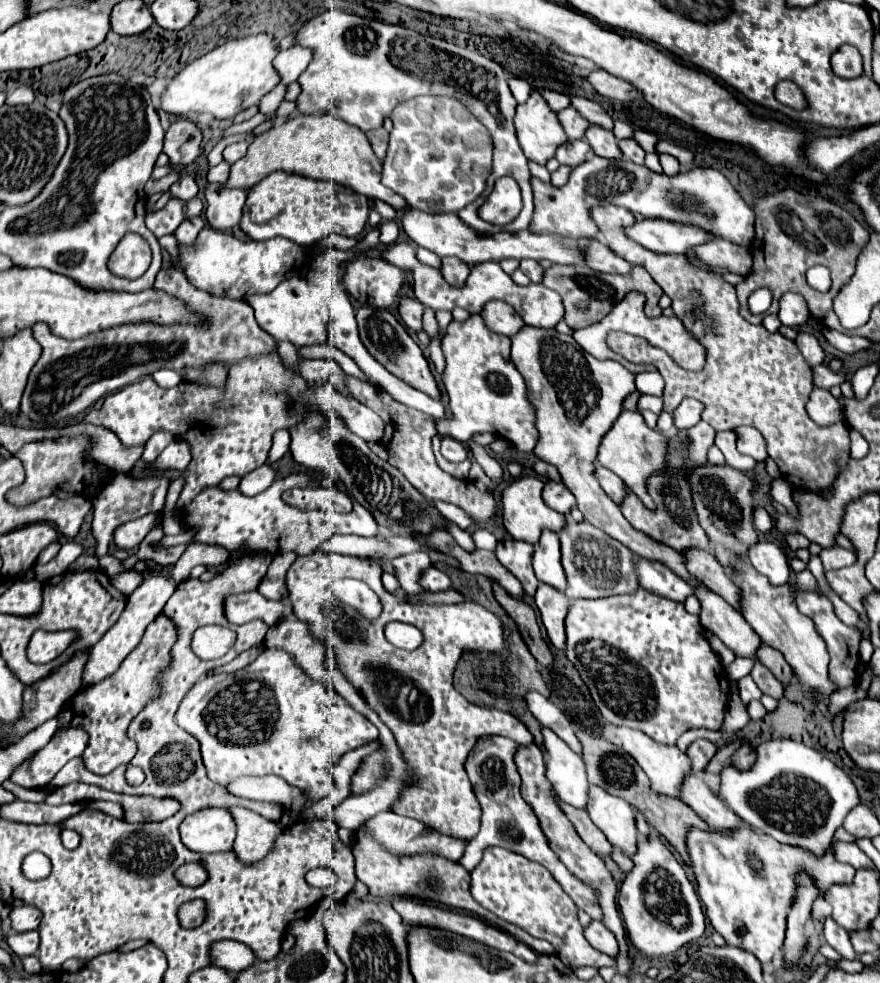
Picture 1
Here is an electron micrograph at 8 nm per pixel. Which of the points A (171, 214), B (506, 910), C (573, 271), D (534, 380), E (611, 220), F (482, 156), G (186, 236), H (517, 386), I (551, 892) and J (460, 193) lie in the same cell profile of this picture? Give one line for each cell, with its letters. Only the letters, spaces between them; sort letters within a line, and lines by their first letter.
A
B I
C
D
E
F J
G
H

